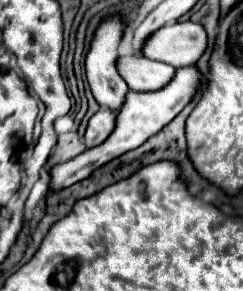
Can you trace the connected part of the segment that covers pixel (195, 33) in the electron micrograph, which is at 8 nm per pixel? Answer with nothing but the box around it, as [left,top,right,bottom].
[142,22,206,68]

